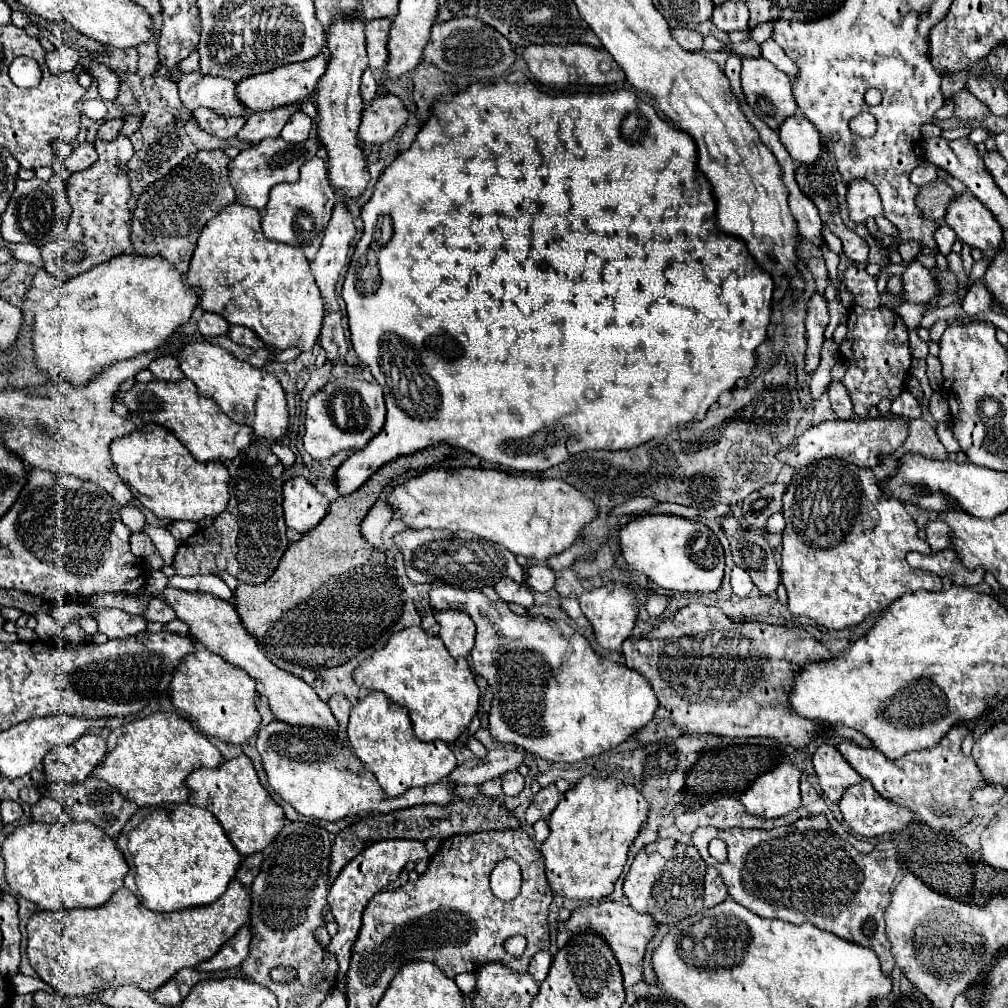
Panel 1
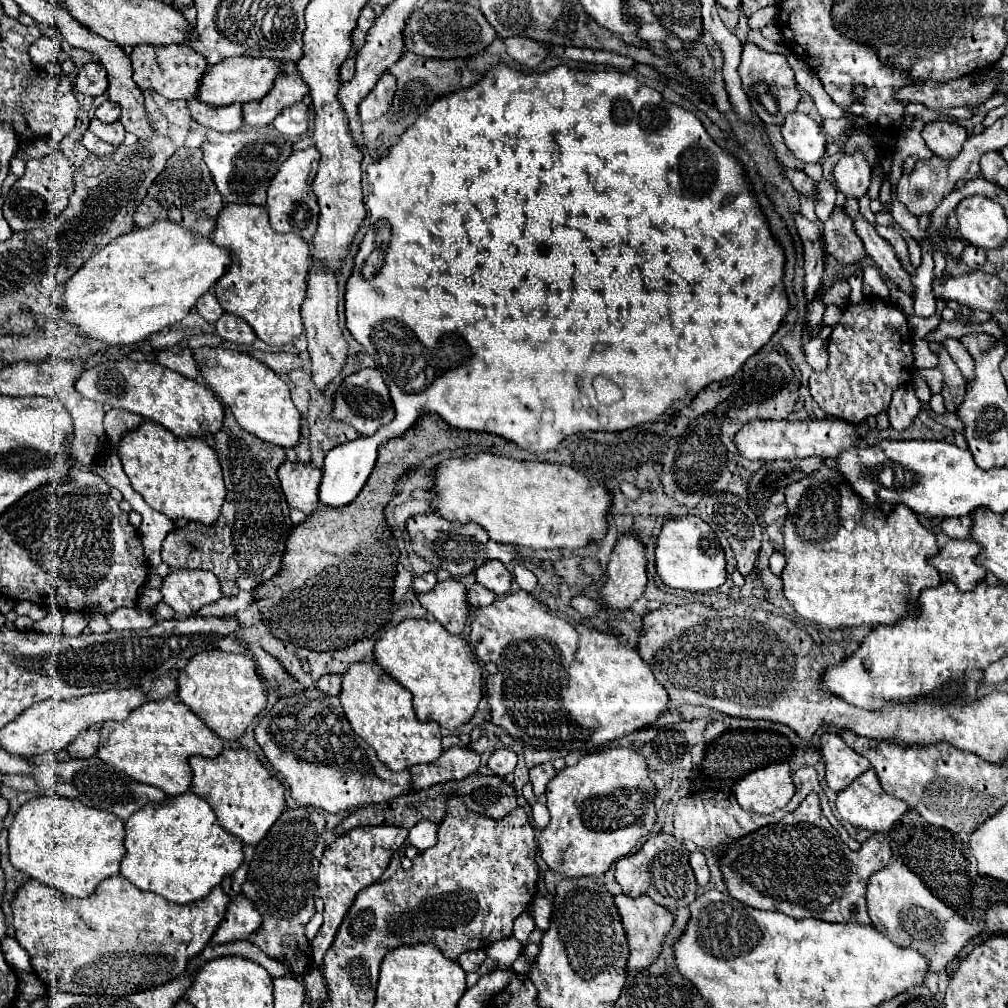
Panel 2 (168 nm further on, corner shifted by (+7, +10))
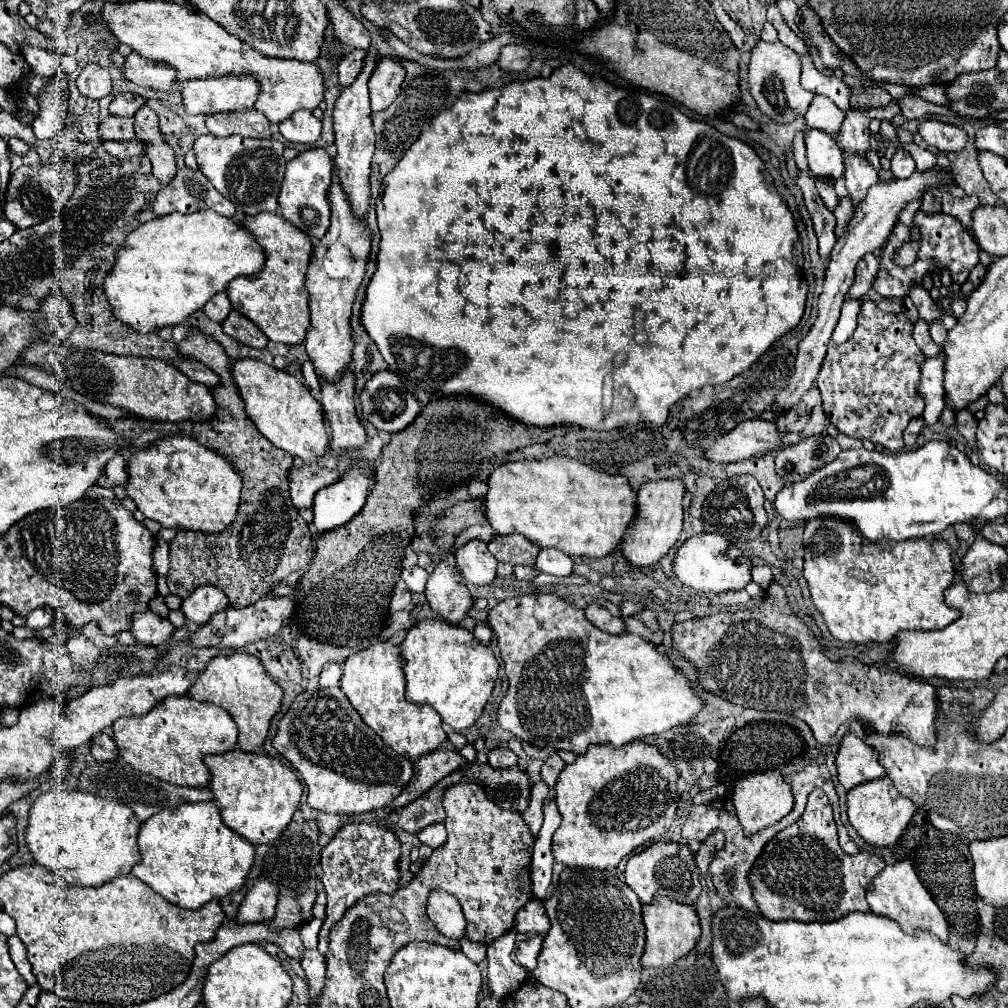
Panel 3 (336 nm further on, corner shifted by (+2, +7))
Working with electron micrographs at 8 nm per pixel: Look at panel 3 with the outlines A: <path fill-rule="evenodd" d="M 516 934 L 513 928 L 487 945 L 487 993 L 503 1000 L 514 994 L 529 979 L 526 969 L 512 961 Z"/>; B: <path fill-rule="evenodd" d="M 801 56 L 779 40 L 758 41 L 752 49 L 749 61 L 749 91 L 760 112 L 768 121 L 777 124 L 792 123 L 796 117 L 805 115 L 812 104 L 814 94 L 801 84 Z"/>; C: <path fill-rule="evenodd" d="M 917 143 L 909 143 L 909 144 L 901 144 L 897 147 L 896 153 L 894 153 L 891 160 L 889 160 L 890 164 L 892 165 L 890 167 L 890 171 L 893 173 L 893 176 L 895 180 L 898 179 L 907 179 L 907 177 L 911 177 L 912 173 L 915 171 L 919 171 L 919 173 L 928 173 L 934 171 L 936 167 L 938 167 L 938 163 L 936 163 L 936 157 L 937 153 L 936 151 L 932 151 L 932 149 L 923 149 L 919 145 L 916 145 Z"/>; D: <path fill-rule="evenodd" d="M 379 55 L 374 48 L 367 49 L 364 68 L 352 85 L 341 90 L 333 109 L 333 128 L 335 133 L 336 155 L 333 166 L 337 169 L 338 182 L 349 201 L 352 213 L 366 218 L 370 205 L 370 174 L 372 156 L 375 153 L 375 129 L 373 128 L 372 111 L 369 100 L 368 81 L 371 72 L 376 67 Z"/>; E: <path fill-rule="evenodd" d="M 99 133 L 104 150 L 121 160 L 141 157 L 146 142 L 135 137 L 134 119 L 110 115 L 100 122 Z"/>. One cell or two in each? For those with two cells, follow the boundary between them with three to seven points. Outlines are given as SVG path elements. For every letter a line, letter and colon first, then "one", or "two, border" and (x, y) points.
A: one
B: one
C: two, border (898, 148), (905, 149), (909, 153), (915, 162), (916, 170)
D: one
E: two, border (134, 136), (128, 139), (107, 140), (103, 142)

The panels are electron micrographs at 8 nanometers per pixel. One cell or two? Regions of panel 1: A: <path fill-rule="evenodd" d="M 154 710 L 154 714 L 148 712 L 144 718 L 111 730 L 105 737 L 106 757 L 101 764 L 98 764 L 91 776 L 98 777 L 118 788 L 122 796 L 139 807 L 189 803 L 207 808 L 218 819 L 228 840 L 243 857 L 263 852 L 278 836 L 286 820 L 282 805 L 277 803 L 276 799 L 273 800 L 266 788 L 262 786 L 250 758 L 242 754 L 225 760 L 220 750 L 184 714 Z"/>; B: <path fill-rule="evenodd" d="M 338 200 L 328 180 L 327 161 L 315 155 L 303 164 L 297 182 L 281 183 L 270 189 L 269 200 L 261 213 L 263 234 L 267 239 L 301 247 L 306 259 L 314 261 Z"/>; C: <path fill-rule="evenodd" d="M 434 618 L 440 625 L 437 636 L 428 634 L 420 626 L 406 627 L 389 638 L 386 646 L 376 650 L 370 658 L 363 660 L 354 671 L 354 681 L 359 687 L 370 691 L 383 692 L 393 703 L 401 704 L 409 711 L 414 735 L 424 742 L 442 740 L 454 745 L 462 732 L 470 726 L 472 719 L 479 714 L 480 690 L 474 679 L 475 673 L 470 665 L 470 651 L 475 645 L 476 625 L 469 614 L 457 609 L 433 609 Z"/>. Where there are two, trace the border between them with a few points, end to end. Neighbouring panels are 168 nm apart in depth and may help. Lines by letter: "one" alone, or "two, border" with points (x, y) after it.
A: two, border (223, 759), (218, 766), (198, 767), (186, 777), (188, 802)
B: one
C: two, border (439, 635), (447, 650), (455, 658), (461, 656), (468, 658)

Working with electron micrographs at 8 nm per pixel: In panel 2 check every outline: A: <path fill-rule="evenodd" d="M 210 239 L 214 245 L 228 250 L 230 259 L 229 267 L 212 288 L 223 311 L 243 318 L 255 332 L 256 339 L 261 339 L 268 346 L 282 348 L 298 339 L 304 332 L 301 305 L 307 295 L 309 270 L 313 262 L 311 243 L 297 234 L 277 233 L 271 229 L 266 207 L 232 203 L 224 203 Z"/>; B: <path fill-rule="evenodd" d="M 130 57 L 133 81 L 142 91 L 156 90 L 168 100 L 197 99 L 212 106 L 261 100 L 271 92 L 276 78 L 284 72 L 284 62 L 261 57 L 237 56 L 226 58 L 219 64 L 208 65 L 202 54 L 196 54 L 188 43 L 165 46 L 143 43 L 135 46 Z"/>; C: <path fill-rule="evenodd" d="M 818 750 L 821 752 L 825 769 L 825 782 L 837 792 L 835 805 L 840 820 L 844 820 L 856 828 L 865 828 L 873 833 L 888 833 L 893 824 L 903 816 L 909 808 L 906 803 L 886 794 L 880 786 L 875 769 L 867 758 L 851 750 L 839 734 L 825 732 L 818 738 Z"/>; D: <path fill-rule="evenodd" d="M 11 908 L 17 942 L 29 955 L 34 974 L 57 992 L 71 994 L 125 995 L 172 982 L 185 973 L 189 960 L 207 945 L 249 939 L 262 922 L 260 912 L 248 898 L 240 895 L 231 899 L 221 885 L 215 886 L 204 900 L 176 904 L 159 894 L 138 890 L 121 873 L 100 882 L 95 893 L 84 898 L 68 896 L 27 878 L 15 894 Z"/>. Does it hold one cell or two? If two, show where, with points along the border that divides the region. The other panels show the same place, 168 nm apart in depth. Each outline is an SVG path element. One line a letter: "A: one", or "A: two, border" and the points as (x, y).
A: one
B: two, border (208, 65), (202, 76), (196, 98)
C: two, border (872, 767), (857, 775), (837, 792)
D: two, border (231, 899), (224, 916), (210, 937), (209, 943)

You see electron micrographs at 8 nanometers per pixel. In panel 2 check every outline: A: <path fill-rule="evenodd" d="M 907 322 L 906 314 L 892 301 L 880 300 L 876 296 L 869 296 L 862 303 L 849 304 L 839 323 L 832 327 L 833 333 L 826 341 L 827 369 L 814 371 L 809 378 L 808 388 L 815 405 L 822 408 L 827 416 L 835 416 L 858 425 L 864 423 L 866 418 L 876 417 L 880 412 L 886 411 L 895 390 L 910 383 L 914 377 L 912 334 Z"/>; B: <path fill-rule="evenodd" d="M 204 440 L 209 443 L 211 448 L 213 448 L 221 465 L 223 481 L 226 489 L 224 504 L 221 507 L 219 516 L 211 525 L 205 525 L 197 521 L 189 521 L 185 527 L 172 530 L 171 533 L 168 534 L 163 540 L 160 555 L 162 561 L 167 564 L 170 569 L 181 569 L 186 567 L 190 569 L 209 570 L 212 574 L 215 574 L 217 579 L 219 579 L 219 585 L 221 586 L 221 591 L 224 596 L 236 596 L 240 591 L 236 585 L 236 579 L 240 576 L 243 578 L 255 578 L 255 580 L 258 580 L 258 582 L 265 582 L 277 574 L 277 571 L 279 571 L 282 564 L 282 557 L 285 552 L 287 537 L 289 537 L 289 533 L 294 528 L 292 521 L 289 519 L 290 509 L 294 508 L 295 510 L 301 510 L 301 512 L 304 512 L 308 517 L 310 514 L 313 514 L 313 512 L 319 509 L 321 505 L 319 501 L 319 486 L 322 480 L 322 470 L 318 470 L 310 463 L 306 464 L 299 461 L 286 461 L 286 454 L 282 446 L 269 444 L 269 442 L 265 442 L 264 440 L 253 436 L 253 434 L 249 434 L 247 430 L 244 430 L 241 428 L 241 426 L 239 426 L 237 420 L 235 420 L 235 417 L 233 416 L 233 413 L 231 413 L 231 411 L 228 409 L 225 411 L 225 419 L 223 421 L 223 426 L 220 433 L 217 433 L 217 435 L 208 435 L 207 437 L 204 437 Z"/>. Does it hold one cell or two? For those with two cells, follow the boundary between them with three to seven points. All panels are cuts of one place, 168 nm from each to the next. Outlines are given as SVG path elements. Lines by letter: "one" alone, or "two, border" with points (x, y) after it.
A: one
B: two, border (286, 461), (277, 469), (276, 474), (289, 509)

